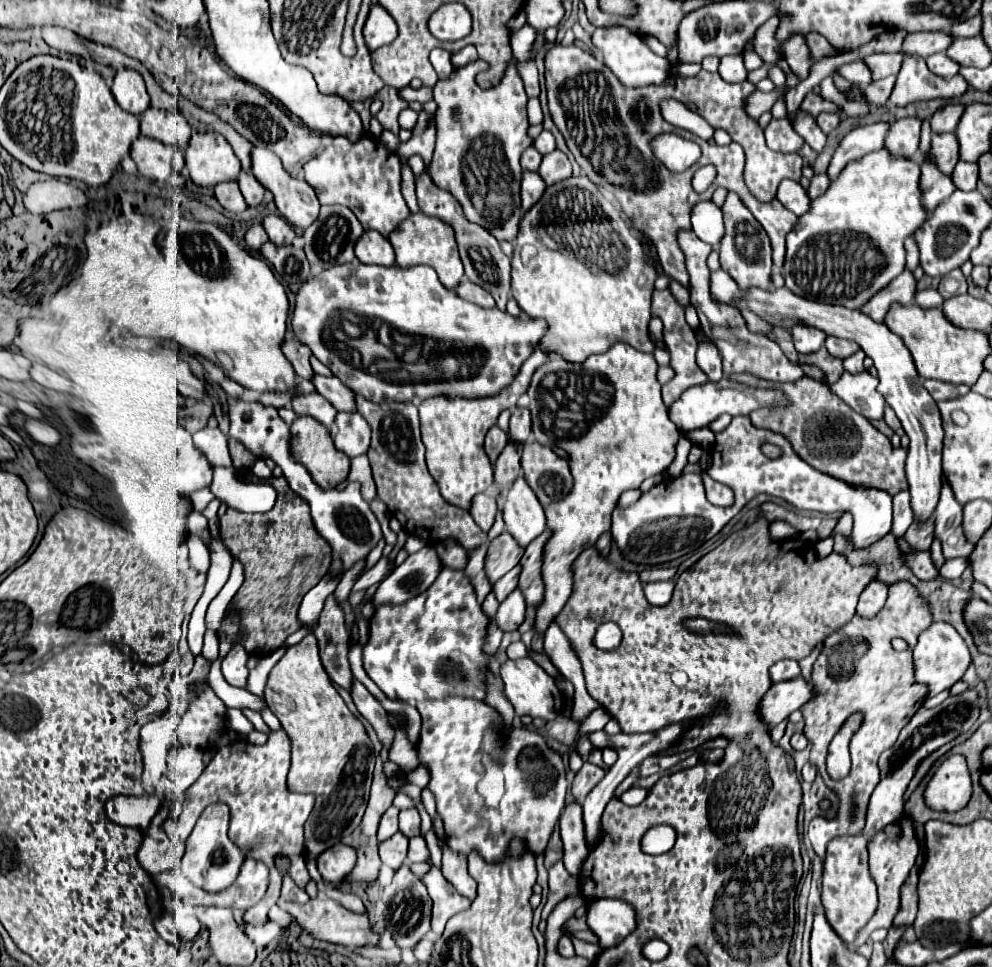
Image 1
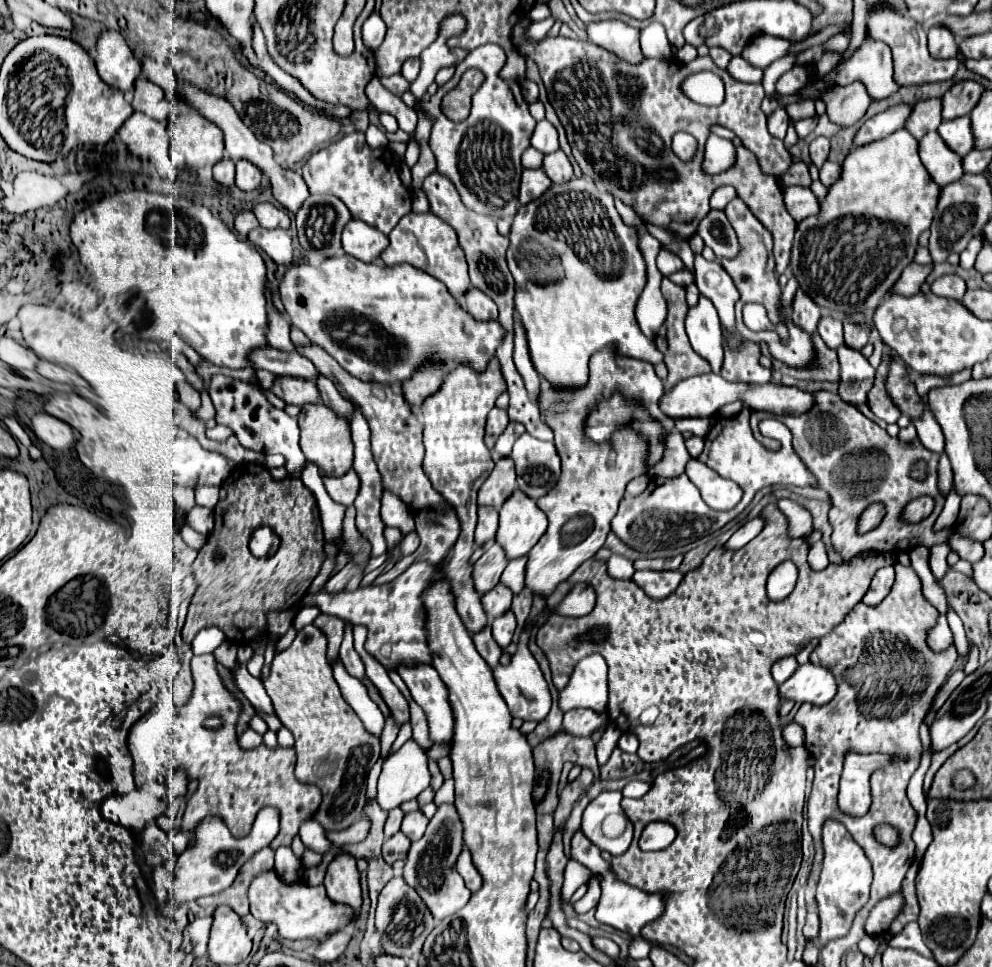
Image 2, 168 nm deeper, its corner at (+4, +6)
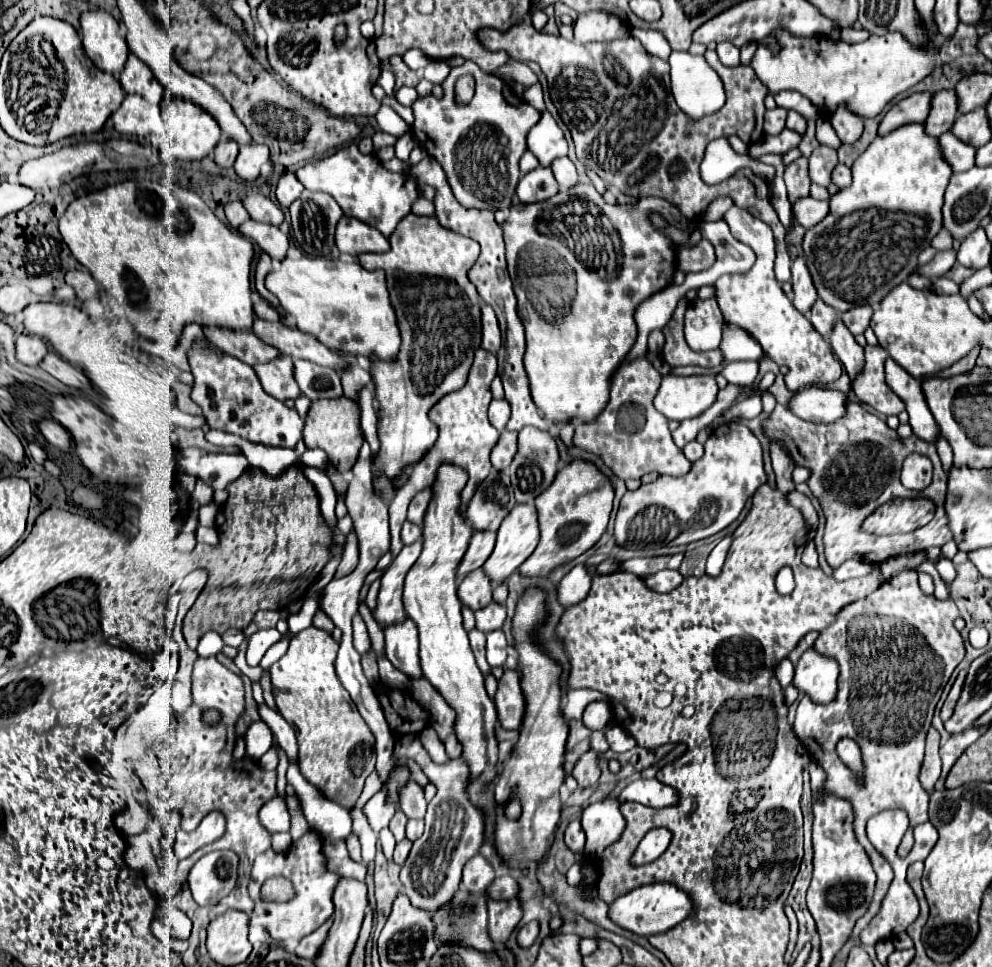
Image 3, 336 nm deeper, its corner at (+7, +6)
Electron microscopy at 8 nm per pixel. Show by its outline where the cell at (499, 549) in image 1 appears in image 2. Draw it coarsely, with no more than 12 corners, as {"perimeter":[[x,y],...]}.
{"perimeter":[[496,542],[472,566],[474,590],[484,596],[498,584],[506,560]]}

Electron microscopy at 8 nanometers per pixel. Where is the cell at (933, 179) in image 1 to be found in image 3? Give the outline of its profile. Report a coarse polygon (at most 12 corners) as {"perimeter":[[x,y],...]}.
{"perimeter":[[941,134],[941,156],[953,174],[975,166],[975,148],[957,140]]}

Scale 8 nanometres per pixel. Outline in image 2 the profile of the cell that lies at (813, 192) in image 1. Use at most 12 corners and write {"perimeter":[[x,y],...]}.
{"perimeter":[[826,162],[820,168],[824,186],[832,186],[842,174],[842,166]]}

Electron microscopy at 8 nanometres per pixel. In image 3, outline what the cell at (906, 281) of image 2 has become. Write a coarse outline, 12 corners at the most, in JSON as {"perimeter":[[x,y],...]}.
{"perimeter":[[953,250],[937,252],[935,258],[917,266],[915,274],[937,278],[955,264]]}

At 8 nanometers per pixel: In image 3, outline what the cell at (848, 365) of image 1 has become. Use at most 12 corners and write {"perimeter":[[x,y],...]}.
{"perimeter":[[851,308],[841,320],[853,336],[869,328],[873,310]]}

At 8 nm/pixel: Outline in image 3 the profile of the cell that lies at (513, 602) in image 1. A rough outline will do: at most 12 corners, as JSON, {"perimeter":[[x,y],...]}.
{"perimeter":[[503,630],[487,634],[487,662],[503,666],[507,640]]}

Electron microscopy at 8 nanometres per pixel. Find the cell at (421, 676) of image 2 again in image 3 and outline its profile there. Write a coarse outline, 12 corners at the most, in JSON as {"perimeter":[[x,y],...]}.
{"perimeter":[[413,620],[385,630],[387,660],[411,680],[421,680]]}

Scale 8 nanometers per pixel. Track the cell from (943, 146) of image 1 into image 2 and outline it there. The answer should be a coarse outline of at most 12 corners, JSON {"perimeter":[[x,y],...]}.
{"perimeter":[[970,116],[944,120],[938,134],[960,156],[974,148]]}

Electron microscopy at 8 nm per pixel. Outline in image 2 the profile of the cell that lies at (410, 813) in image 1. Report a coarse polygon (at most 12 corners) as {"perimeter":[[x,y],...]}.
{"perimeter":[[418,810],[404,816],[402,832],[422,838],[428,818]]}

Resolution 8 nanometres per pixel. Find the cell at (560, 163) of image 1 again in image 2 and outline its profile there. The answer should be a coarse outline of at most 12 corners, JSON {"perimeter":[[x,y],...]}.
{"perimeter":[[562,150],[546,154],[542,168],[556,184],[574,178]]}

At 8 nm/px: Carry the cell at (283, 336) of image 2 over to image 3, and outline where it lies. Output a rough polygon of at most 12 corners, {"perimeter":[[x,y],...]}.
{"perimeter":[[253,294],[257,318],[279,320],[277,310],[259,294]]}

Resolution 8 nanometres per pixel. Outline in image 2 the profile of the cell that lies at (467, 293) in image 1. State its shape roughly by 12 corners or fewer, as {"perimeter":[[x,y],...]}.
{"perimeter":[[478,288],[464,306],[478,322],[496,320],[498,308]]}

